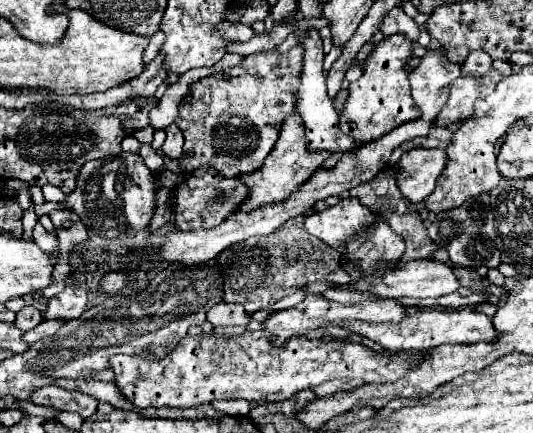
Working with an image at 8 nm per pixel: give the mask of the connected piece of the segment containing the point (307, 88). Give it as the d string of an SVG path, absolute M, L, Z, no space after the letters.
M295 29L295 33L301 33L297 45L303 47L303 67L299 71L299 91L295 91L295 109L299 111L303 125L305 125L305 135L307 135L307 151L327 151L331 155L349 155L359 149L359 145L347 137L339 129L339 113L333 109L333 101L327 95L327 85L325 85L325 71L323 71L323 43L317 33L317 29Z

